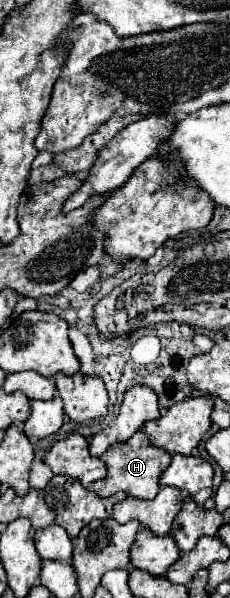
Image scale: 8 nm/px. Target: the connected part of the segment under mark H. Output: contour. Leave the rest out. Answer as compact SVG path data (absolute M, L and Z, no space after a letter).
M136 431L128 441L124 443L116 443L114 447L110 447L104 455L102 461L108 467L108 475L104 479L100 479L98 483L94 483L94 491L100 497L110 497L118 491L128 493L130 497L136 499L154 499L158 493L158 481L162 471L170 465L172 455L160 447L154 447L148 439L148 435L144 431Z

